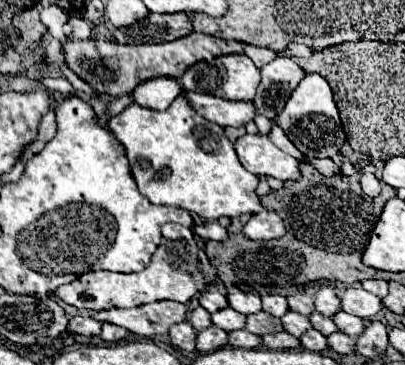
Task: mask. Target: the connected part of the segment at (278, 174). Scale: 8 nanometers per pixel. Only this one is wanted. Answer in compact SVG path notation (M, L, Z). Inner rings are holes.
M244 134L238 138L236 154L242 166L256 176L272 176L284 182L302 176L300 162L276 148L264 134Z

